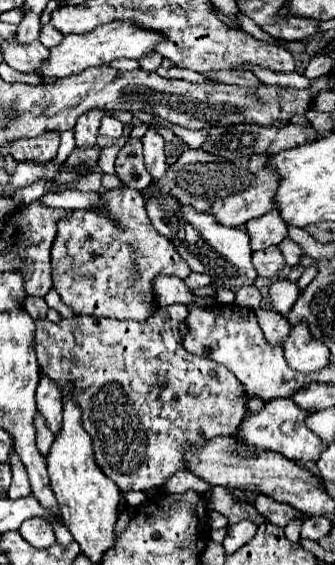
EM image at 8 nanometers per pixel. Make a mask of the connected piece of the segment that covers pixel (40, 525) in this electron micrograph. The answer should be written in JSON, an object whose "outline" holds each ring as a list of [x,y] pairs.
{"outline":[[[31,517],[31,519],[23,521],[23,525],[19,527],[19,533],[23,535],[25,541],[29,541],[37,549],[45,549],[55,543],[53,527],[43,517]]]}

